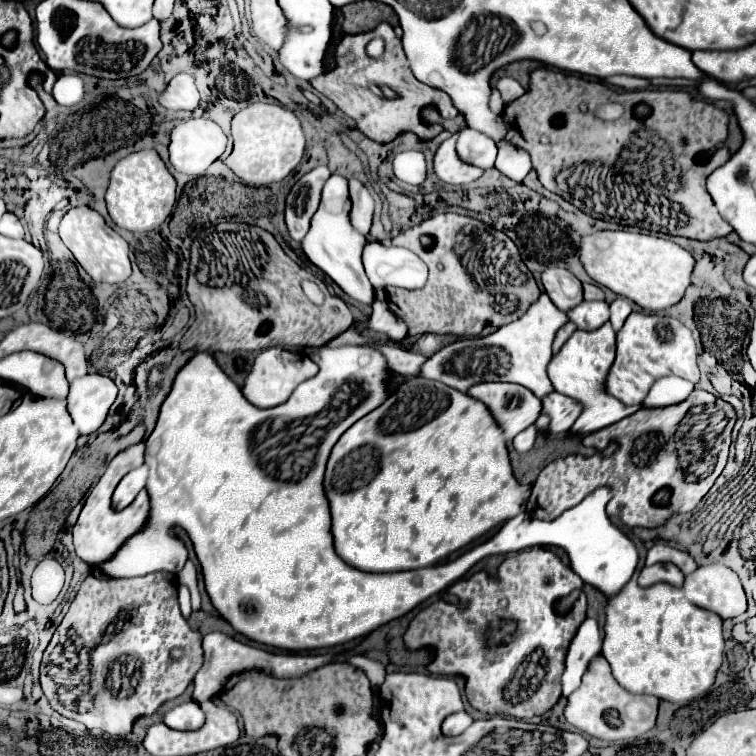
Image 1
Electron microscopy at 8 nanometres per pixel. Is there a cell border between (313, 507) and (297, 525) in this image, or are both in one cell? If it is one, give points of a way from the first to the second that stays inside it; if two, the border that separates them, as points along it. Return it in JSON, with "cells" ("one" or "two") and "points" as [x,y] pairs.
{"cells":"one","points":[[310,521]]}

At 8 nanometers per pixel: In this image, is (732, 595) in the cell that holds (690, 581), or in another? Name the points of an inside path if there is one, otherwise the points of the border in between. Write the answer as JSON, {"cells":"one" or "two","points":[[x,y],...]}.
{"cells":"one","points":[[712,579]]}

